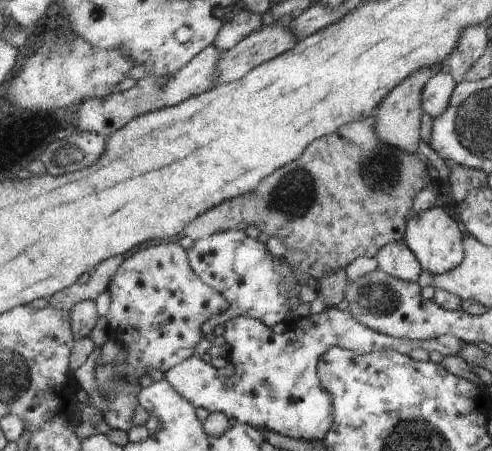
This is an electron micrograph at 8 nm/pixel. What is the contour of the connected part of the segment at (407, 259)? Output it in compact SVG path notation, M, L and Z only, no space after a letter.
M403 241L385 244L374 257L377 268L403 282L416 282L421 274L421 267Z

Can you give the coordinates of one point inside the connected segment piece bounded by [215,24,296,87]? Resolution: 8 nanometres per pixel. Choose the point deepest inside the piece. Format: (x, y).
(263, 45)

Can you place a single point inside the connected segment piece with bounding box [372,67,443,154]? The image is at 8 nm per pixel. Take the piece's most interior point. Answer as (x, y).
(396, 122)

